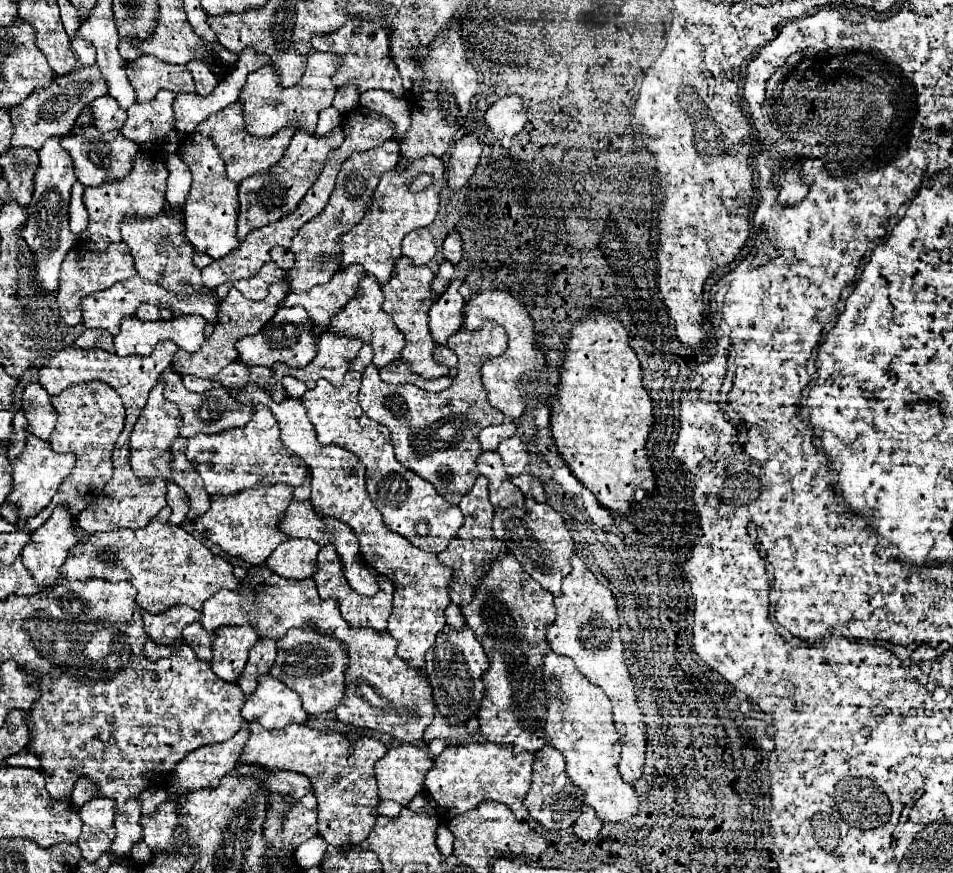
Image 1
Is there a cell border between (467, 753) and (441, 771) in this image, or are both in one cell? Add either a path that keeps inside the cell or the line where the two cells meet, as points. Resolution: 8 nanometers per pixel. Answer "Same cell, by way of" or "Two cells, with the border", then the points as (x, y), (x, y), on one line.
Same cell, by way of (443, 775)

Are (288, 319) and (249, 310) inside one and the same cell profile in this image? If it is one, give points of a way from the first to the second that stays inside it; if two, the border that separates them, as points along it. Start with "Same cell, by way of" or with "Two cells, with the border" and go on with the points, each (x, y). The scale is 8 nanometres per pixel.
Two cells, with the border (237, 360), (236, 342), (240, 338), (244, 338), (244, 336), (257, 334), (257, 331), (260, 331), (260, 328), (266, 322), (269, 322), (279, 309)

